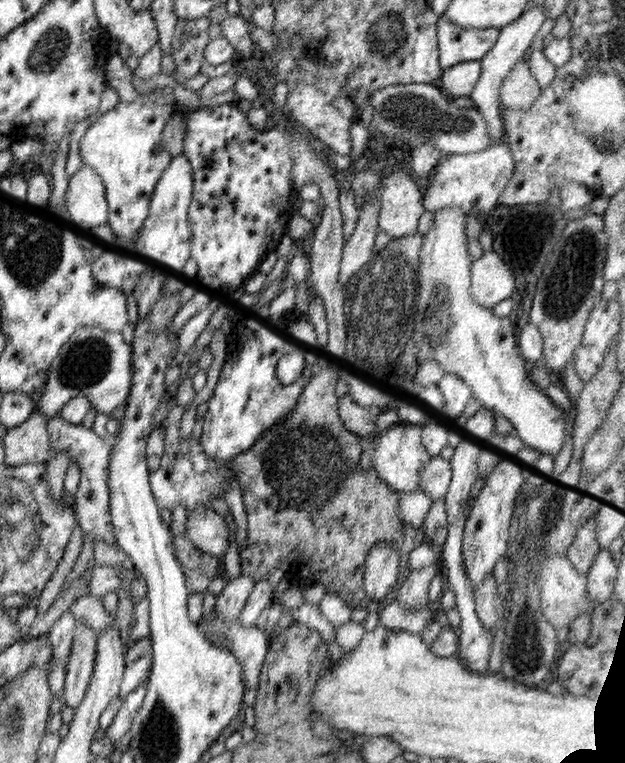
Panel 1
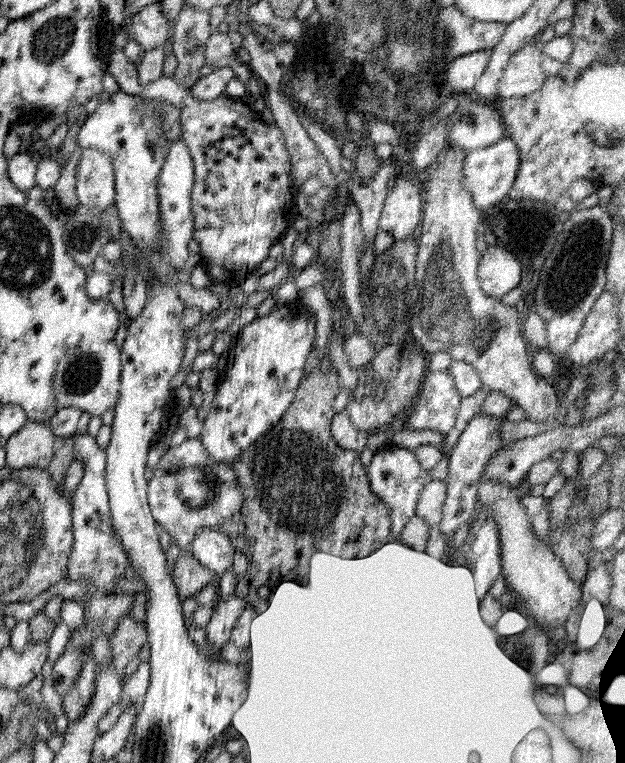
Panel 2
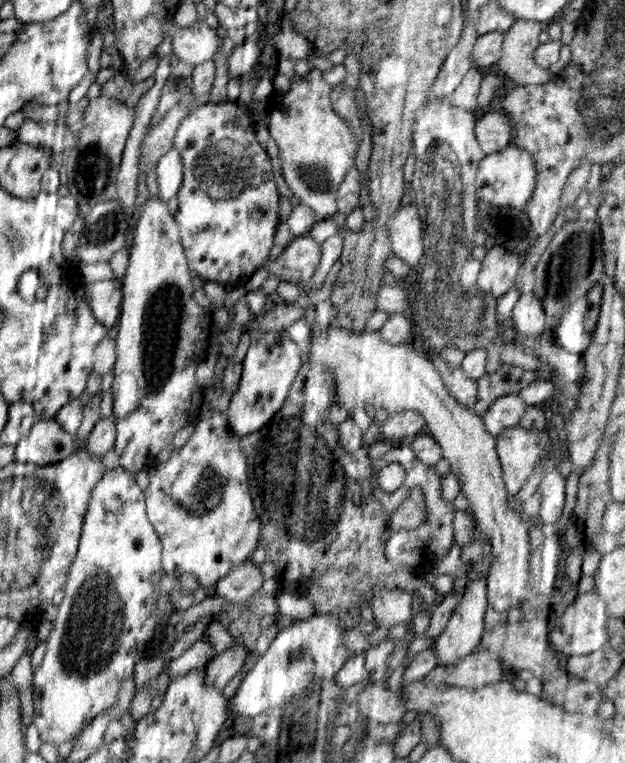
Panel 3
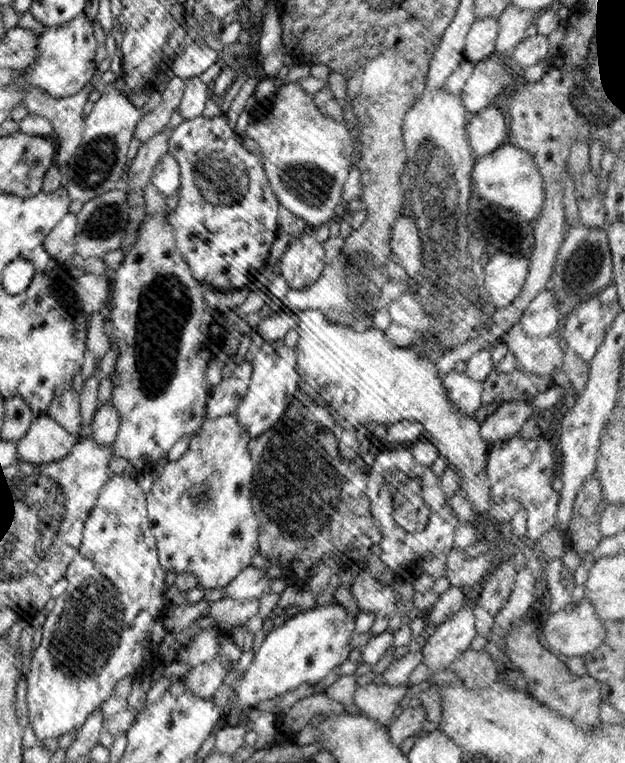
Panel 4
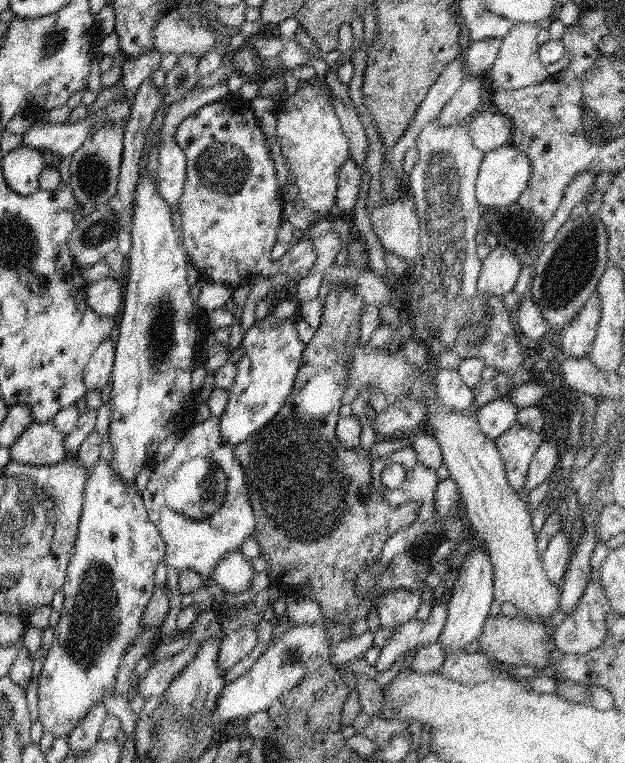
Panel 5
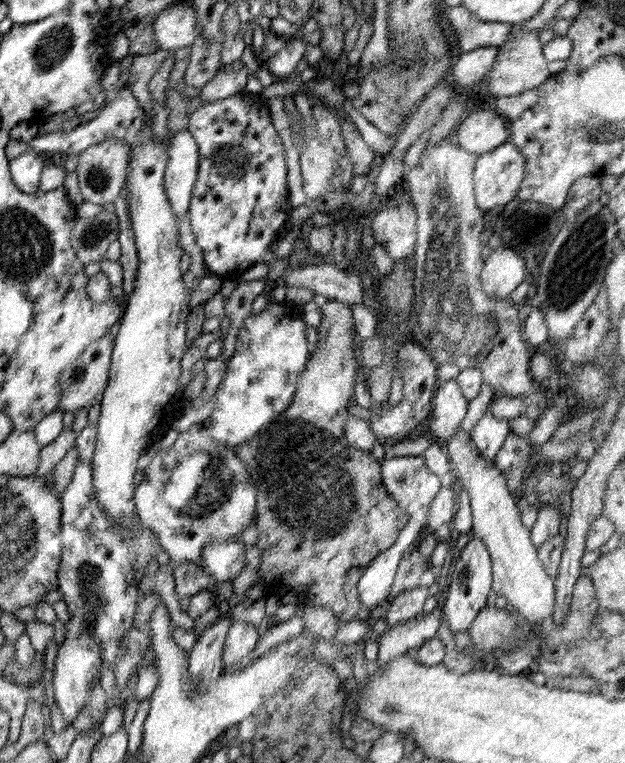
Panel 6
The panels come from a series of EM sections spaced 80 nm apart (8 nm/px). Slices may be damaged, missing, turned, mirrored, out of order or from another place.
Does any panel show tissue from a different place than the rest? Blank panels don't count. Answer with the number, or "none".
none

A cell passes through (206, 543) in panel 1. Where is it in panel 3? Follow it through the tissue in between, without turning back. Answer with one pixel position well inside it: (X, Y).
(242, 584)

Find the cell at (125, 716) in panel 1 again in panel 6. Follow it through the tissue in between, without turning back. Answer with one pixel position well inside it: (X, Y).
(109, 753)

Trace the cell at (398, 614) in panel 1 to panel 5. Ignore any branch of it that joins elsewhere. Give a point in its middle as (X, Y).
(418, 633)

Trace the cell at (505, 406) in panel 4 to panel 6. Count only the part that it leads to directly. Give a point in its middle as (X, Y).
(489, 434)

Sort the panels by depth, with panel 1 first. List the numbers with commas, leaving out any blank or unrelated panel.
1, 2, 6, 5, 3, 4

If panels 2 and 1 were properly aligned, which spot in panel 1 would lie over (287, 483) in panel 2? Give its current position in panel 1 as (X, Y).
(294, 469)

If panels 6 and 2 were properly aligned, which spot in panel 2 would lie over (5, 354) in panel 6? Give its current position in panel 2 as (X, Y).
(11, 352)

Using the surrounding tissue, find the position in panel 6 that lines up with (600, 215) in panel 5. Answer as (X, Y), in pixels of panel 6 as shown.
(605, 210)

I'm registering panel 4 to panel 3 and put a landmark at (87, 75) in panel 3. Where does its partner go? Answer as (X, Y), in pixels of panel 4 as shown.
(96, 75)

